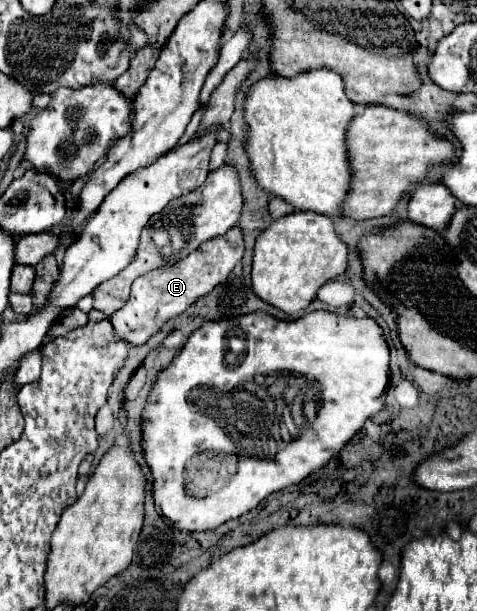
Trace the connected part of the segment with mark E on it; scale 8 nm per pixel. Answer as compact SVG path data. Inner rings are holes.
M238 226L230 228L222 236L214 236L202 244L194 254L190 252L186 258L176 262L174 266L166 266L160 270L152 270L132 284L132 292L128 302L110 318L114 332L120 340L130 344L144 344L150 336L154 336L166 320L184 312L190 304L194 304L200 296L206 296L212 288L216 288L232 268L242 260L244 254L244 236Z

